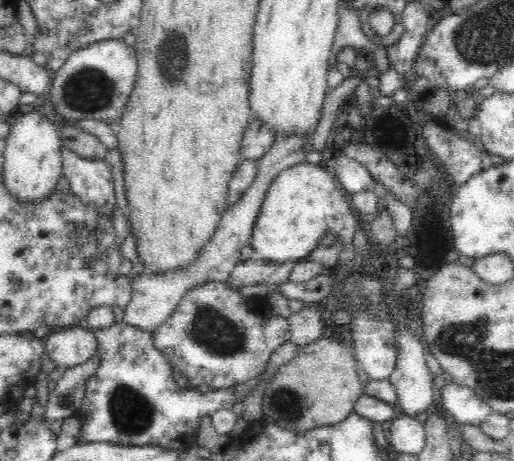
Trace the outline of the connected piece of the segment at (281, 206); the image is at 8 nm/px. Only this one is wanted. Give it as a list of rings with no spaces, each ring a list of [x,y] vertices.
[[[303,161],[300,164],[283,169],[268,187],[266,198],[251,233],[251,243],[255,257],[284,264],[285,262],[304,262],[320,245],[324,235],[336,235],[342,238],[345,251],[340,260],[337,276],[340,276],[349,264],[358,260],[352,237],[358,218],[344,196],[336,176],[326,172],[322,164]]]

